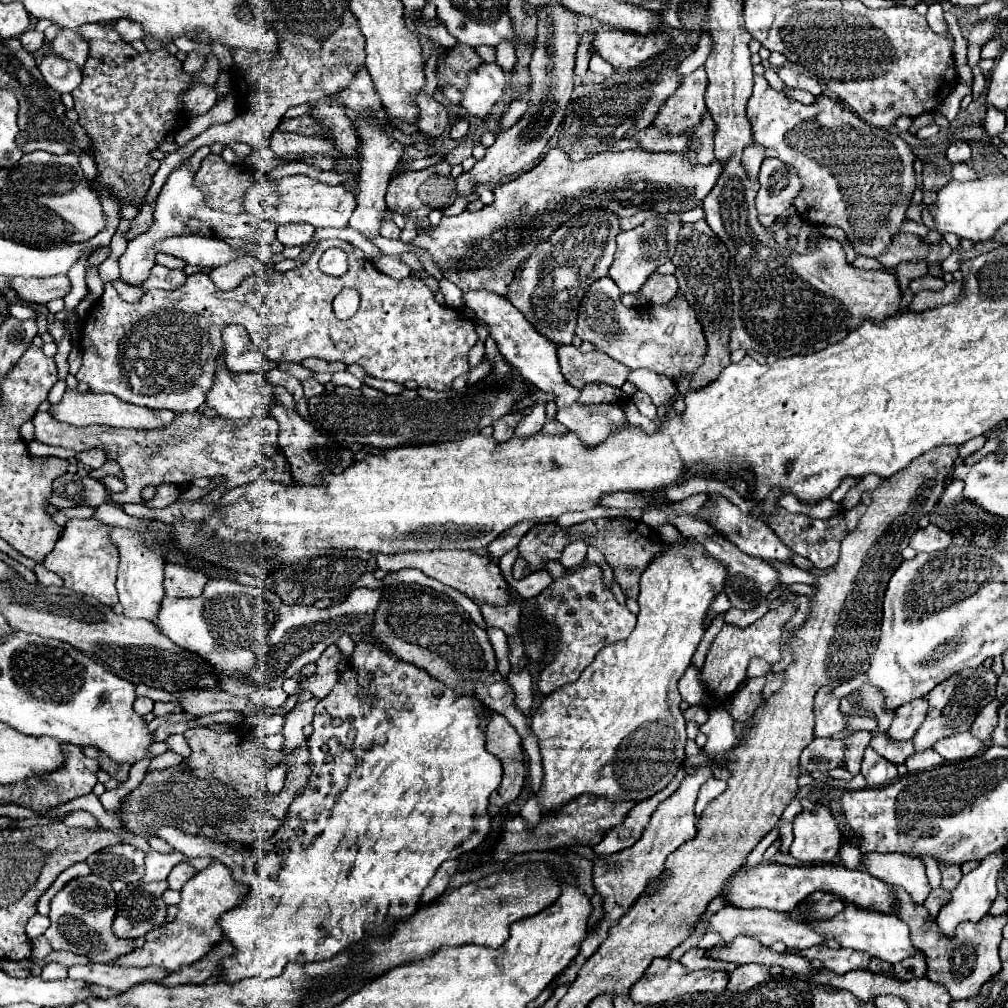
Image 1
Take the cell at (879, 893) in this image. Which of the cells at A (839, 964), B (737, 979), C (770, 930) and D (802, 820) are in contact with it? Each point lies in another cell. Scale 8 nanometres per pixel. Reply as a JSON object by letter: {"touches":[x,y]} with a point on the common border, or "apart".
{"A":"apart","B":"apart","C":{"touches":[757,907]},"D":{"touches":[816,862]}}

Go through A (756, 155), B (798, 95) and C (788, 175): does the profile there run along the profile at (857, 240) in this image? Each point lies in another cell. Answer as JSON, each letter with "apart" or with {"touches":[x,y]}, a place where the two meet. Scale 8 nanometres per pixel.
{"A":{"touches":[761,146]},"B":{"touches":[797,100]},"C":{"touches":[794,171]}}

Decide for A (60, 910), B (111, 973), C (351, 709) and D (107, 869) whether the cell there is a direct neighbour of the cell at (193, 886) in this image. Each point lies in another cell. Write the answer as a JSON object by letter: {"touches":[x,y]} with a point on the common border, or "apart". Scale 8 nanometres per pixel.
{"A":{"touches":[121,955]},"B":{"touches":[140,967]},"C":{"touches":[236,904]},"D":"apart"}

